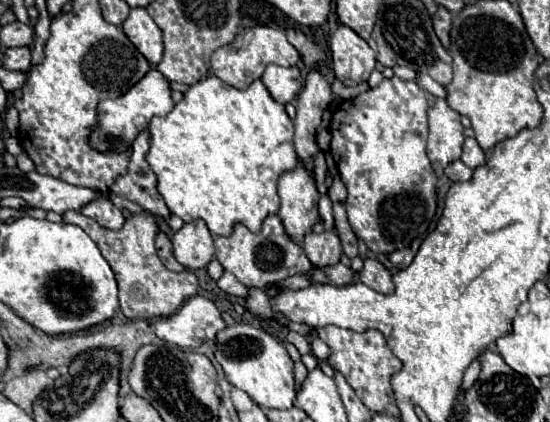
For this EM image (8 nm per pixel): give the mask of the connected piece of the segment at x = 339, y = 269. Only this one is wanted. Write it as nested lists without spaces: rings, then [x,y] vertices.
[[[342,263],[332,265],[332,267],[326,267],[324,273],[326,273],[328,281],[334,283],[334,285],[348,285],[348,283],[352,283],[352,279],[354,279],[352,269],[346,267],[346,265],[342,265]]]

